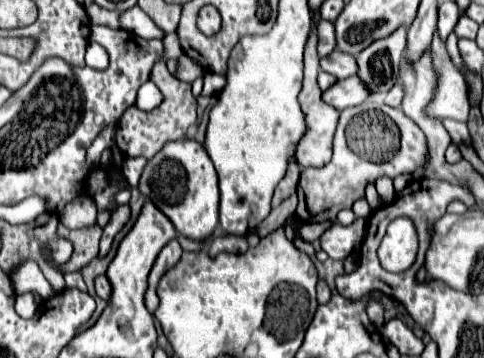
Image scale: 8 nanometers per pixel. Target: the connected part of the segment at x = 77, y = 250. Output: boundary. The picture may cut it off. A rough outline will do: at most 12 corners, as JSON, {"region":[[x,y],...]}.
{"region":[[101,228],[57,233],[73,244],[71,258],[60,267],[63,274],[79,272],[99,254]]}

